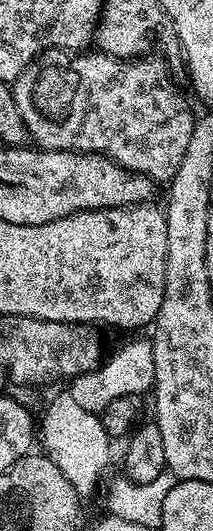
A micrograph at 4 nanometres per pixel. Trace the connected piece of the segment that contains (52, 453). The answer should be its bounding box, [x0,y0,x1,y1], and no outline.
[37,391,112,499]

